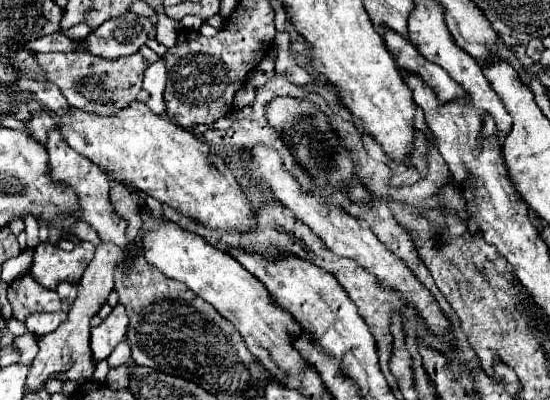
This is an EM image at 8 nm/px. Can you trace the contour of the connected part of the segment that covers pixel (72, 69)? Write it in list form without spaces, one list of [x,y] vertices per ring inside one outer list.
[[[79,47],[71,53],[37,53],[35,59],[41,63],[45,77],[55,83],[67,101],[83,111],[97,115],[115,115],[117,109],[129,107],[129,103],[145,103],[149,93],[143,89],[143,71],[149,67],[149,61],[141,53],[119,59],[105,59],[91,55],[87,49]]]

